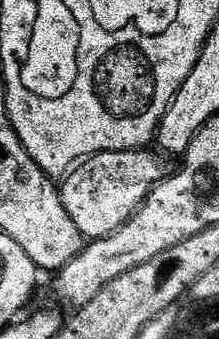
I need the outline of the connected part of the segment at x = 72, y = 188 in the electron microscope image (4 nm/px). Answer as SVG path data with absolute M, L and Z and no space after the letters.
M151 147L102 149L100 153L84 157L62 174L57 185L61 203L84 239L109 235L128 221L151 188L167 176L169 166L163 160L164 154Z

